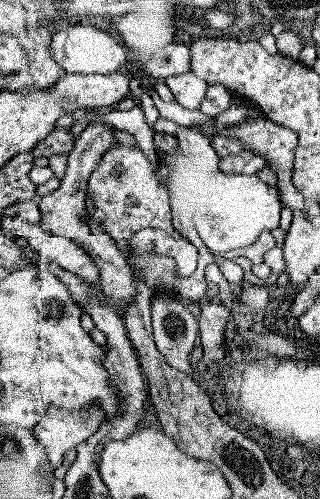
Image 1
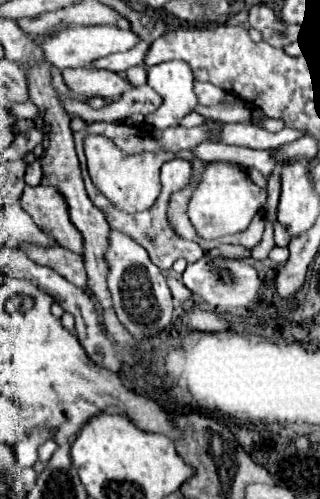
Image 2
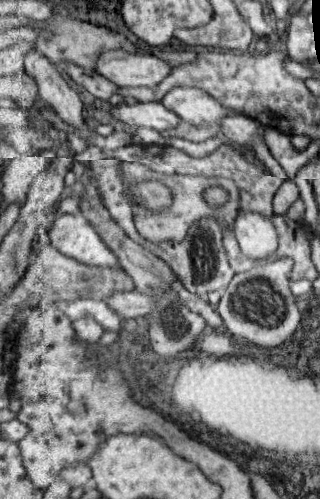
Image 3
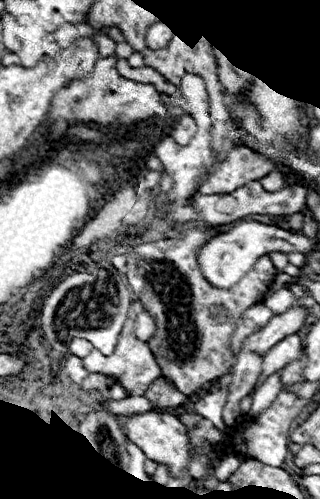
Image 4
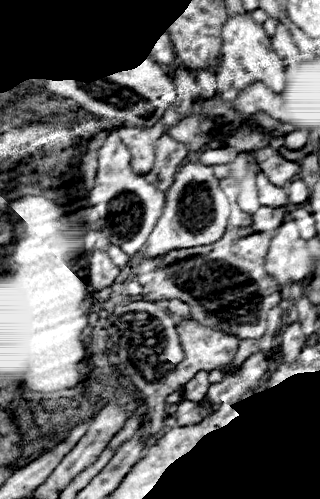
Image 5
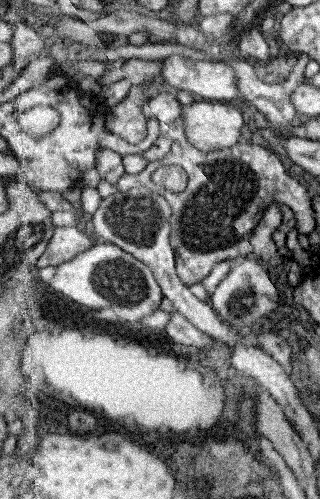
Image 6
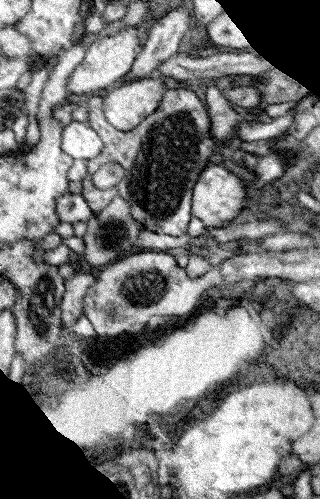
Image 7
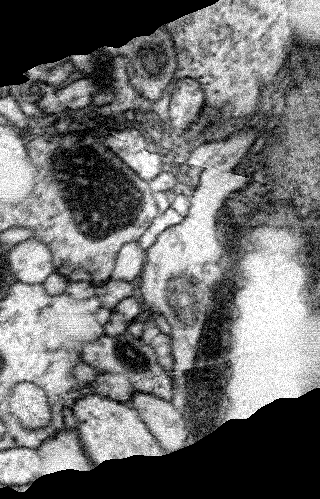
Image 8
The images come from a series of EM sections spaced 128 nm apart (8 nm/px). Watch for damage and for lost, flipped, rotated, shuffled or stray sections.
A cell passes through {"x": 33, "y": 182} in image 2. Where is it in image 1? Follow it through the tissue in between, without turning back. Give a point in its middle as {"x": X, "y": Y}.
{"x": 39, "y": 176}

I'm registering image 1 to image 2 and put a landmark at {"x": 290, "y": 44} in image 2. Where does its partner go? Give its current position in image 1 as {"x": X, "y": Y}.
{"x": 312, "y": 60}

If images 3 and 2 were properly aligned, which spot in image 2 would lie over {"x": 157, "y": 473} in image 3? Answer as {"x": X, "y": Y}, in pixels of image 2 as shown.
{"x": 120, "y": 450}

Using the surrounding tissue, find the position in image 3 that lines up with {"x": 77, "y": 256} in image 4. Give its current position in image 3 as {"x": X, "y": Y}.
{"x": 213, "y": 337}

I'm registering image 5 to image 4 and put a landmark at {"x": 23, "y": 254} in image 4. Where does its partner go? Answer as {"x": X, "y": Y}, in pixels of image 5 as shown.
{"x": 65, "y": 356}

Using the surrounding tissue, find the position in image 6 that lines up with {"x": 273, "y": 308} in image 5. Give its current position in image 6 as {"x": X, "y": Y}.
{"x": 244, "y": 151}

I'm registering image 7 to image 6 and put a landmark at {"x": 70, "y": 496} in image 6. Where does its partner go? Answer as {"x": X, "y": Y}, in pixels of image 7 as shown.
{"x": 241, "y": 470}

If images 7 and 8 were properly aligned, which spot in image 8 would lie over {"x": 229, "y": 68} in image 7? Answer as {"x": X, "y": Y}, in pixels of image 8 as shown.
{"x": 28, "y": 89}

